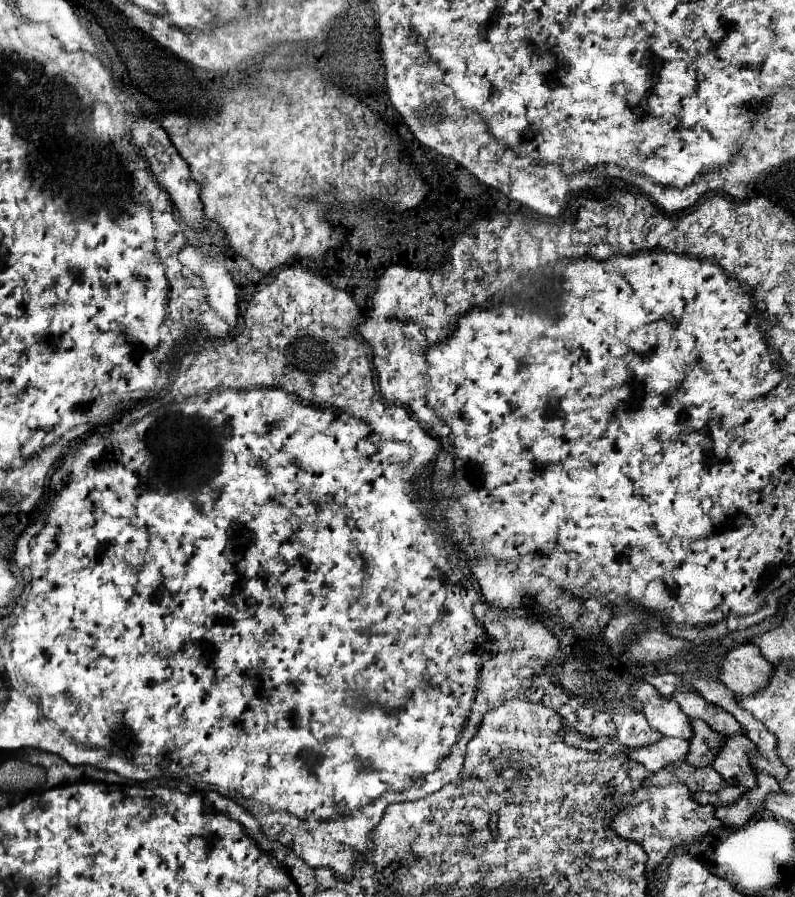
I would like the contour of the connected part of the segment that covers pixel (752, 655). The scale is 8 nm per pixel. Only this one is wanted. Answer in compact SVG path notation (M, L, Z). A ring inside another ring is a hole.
M740 644L726 654L718 676L734 694L752 696L768 686L774 666L762 658L756 644Z

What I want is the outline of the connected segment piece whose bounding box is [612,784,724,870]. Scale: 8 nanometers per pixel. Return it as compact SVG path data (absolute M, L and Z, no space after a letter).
M670 784L670 786L650 786L636 792L638 804L628 806L622 810L614 822L612 828L618 836L626 840L636 840L642 844L642 848L648 854L646 870L654 870L664 862L668 852L672 852L676 846L698 842L704 836L708 836L712 830L722 828L724 824L714 816L714 806L702 806L696 800L692 800L690 790L682 784Z

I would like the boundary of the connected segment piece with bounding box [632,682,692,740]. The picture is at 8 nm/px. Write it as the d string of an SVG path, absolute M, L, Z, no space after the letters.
M648 682L632 686L632 696L642 704L642 712L656 732L660 732L662 736L674 736L684 740L692 738L690 718L680 710L676 700L664 698Z

